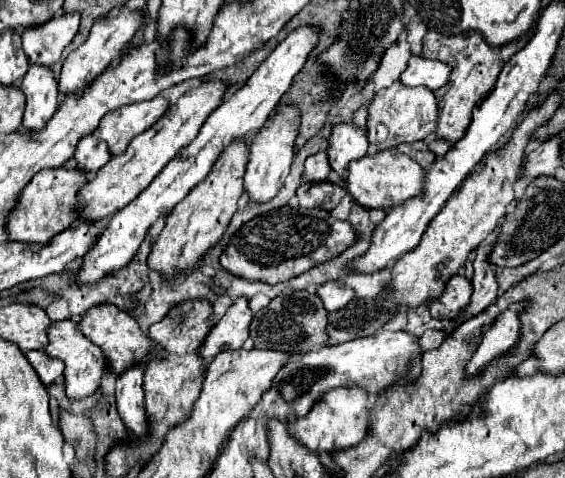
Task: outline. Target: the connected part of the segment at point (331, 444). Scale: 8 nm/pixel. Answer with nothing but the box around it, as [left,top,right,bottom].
[290,387,370,451]

